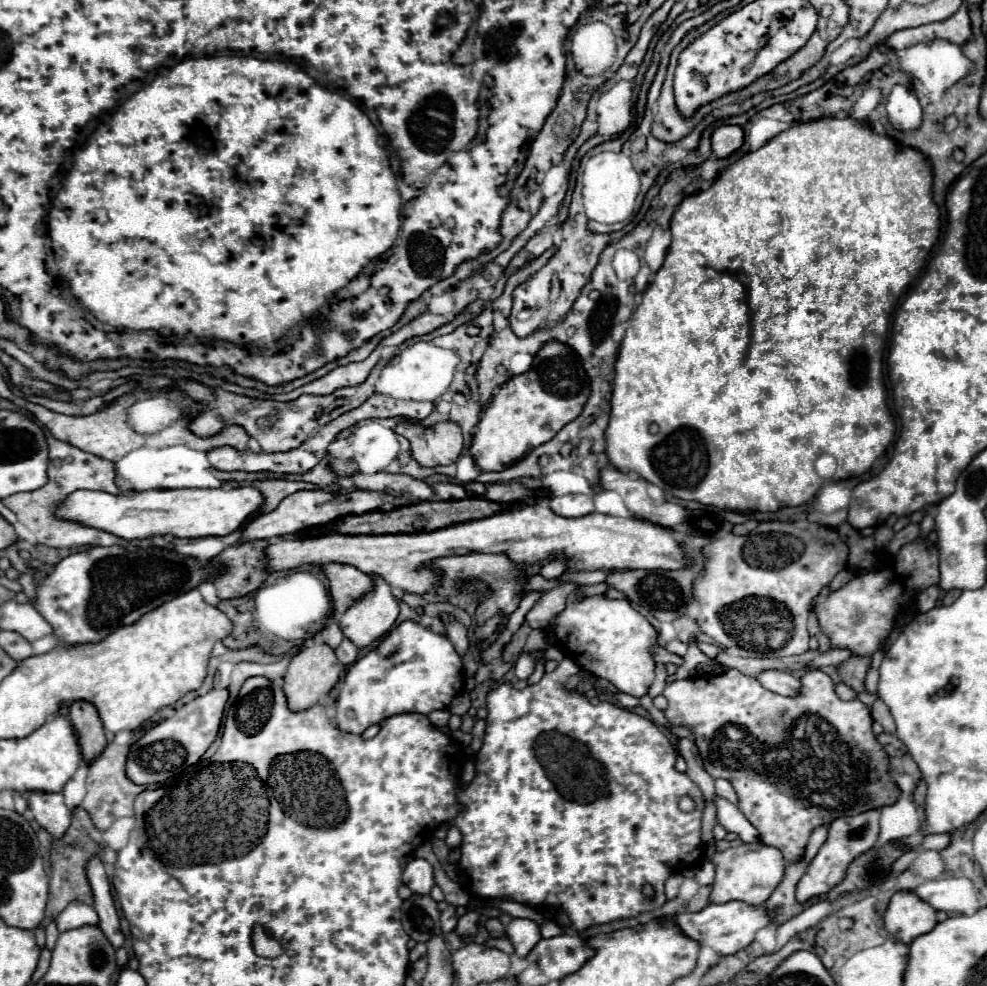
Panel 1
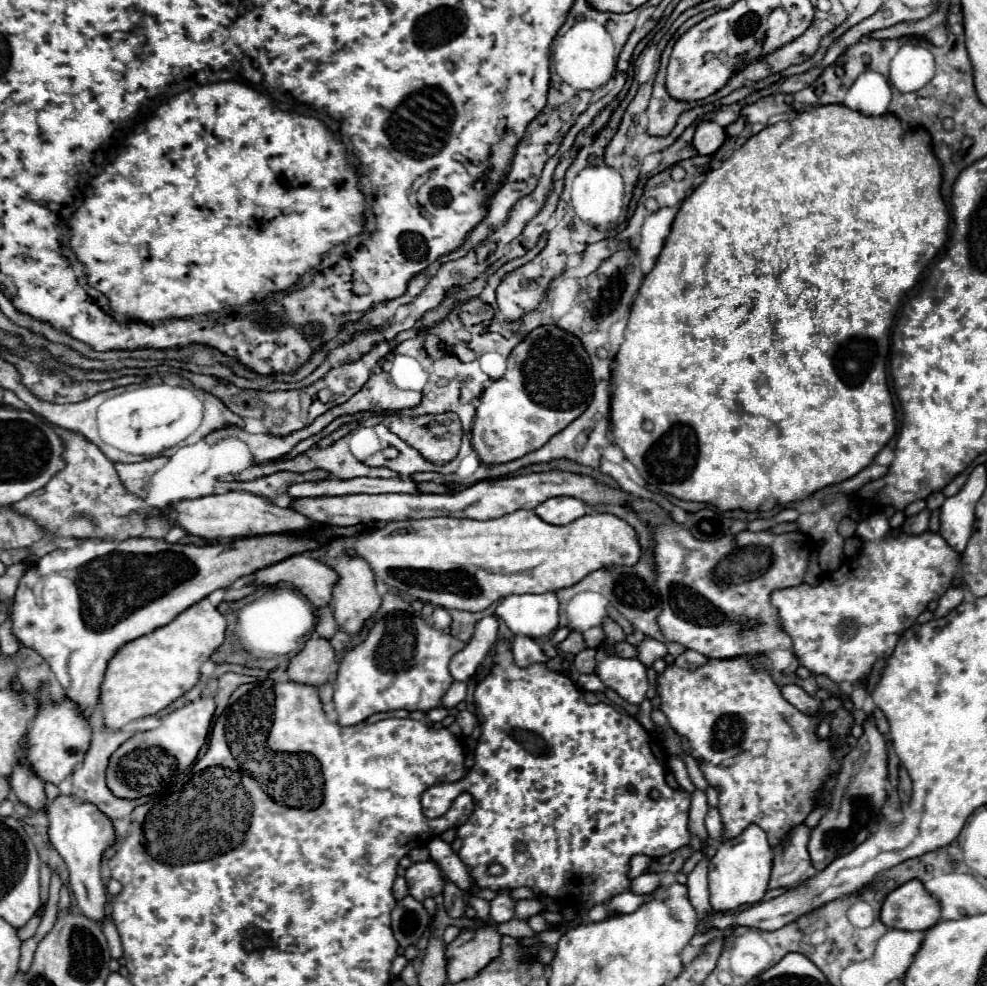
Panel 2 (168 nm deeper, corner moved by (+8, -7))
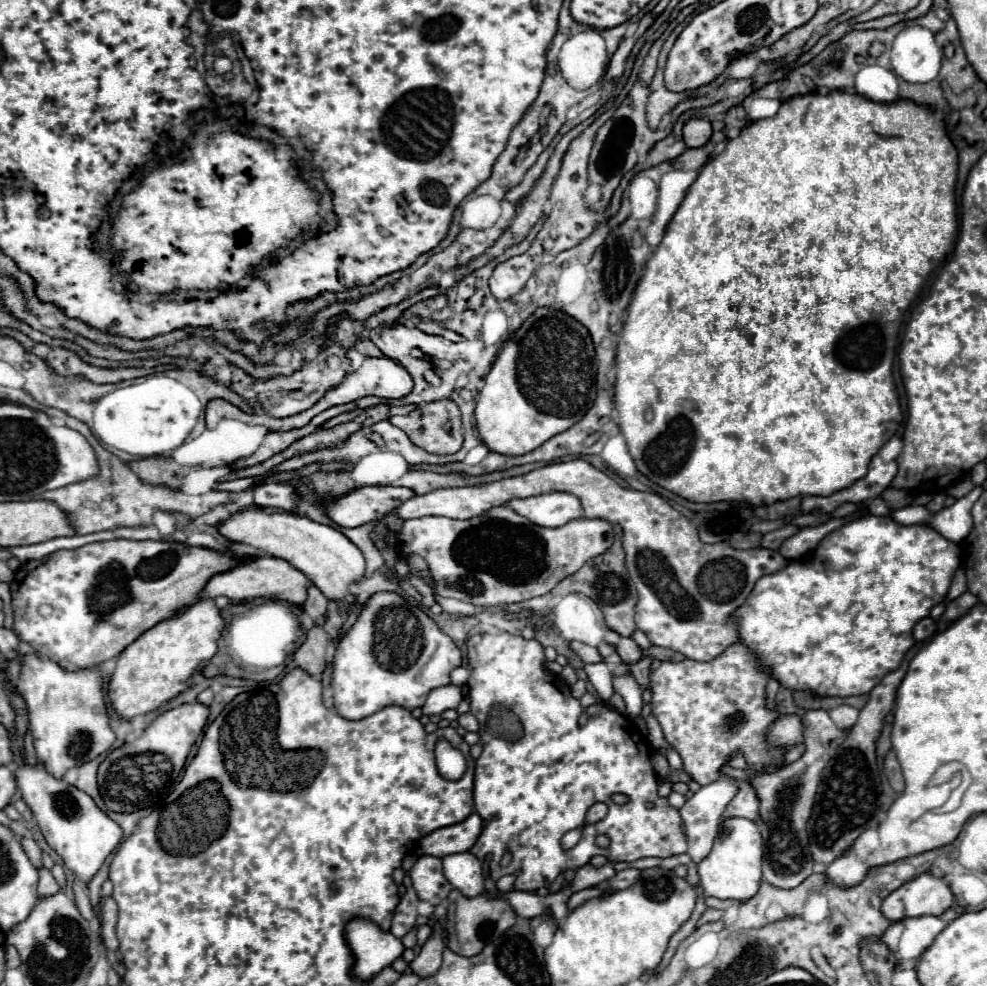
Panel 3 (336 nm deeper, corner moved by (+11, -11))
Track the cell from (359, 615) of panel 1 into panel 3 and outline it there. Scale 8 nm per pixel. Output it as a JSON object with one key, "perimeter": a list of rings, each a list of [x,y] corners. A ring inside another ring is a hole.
{"perimeter":[[[250,507],[222,521],[220,533],[230,541],[252,545],[272,557],[288,561],[300,569],[328,599],[354,603],[354,597],[348,593],[348,585],[362,579],[364,557],[360,549],[334,527],[292,513],[266,513],[258,507]]]}

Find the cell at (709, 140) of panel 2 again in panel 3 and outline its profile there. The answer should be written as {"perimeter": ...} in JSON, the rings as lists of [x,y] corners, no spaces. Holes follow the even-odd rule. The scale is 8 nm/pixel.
{"perimeter":[[[698,117],[686,121],[686,125],[684,125],[684,143],[686,143],[686,147],[690,147],[690,149],[702,147],[710,141],[710,137],[712,137],[710,121],[698,119]]]}

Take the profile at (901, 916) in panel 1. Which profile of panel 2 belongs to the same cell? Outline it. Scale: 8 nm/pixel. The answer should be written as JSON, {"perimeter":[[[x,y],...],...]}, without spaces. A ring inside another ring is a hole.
{"perimeter":[[[907,881],[905,885],[897,887],[893,893],[887,895],[883,909],[881,909],[881,923],[889,929],[901,929],[901,931],[925,931],[933,927],[939,921],[939,903],[935,897],[931,897],[921,881]]]}

